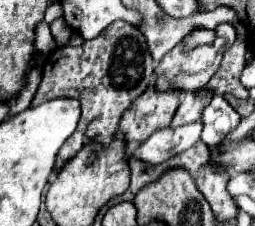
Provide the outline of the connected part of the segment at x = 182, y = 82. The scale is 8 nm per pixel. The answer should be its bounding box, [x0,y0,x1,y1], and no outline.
[156,24,236,90]

